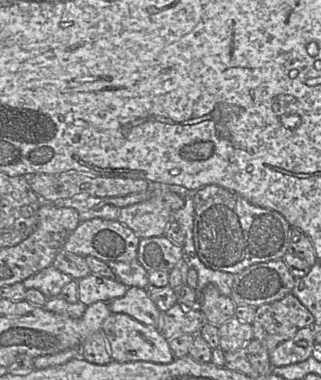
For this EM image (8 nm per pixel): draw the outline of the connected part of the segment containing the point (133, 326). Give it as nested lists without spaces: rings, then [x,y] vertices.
[[[112,313],[104,321],[101,332],[114,361],[168,364],[175,359],[168,340],[157,328],[144,325],[129,315]]]

